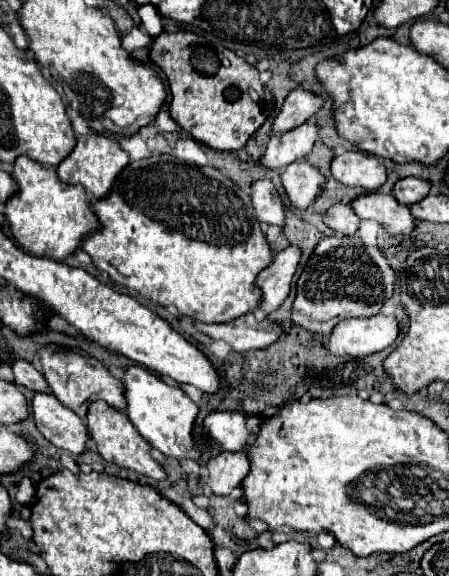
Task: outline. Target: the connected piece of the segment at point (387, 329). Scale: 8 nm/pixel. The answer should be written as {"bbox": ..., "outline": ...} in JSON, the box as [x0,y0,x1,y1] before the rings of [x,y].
{"bbox":[323,314,401,356],"outline":[[[377,314],[369,318],[343,320],[323,342],[331,352],[341,356],[369,356],[391,346],[399,332],[401,324],[395,316]]]}

